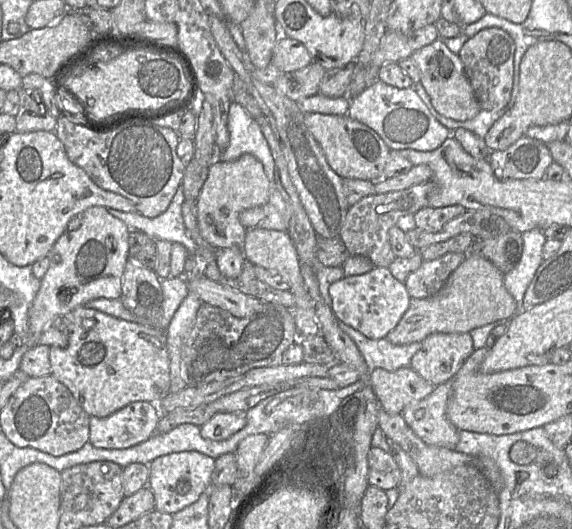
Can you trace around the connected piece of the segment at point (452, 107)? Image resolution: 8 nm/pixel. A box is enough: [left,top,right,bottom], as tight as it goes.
[410,39,481,121]

